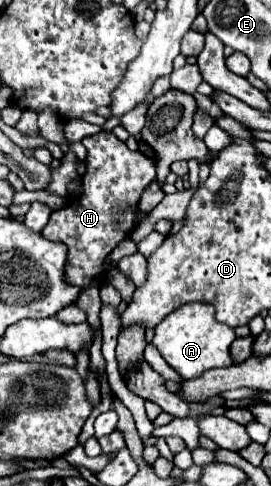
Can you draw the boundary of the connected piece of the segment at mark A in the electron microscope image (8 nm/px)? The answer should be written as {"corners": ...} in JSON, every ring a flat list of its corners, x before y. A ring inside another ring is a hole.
{"corners":[[186,303,172,311,164,321,156,327,154,333,154,345,164,357,164,361,182,375,182,379,194,379,200,377,208,369,216,367,230,367,230,345,236,339,234,329,216,321,214,307,206,303]]}

